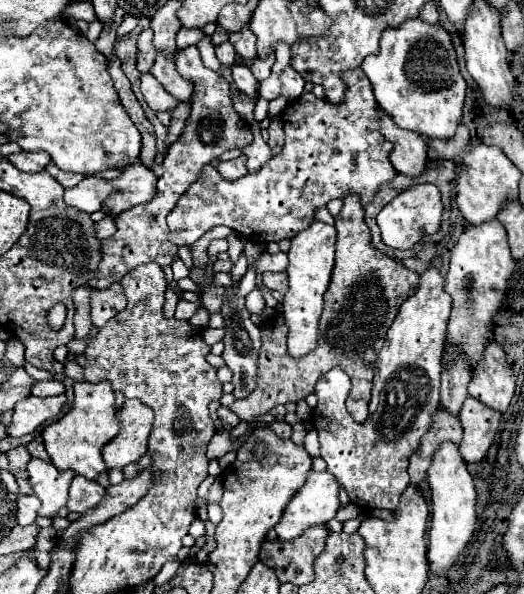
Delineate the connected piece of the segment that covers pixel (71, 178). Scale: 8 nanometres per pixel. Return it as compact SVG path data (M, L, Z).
M48 163L46 165L46 171L62 185L62 187L74 187L74 185L78 185L80 183L80 179L84 177L84 175L80 175L80 173L68 173L68 171L62 171L62 169L58 169L54 163Z

